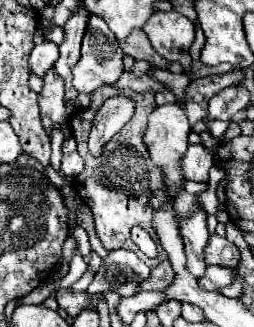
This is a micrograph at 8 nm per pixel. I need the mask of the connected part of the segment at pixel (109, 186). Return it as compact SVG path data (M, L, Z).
M102 86L92 94L92 106L86 110L78 110L72 118L70 118L70 126L72 126L72 134L78 140L78 154L84 158L84 170L74 178L74 188L78 192L78 196L88 204L88 208L94 214L94 228L96 228L96 236L100 238L102 246L110 252L110 250L132 250L136 252L150 268L154 268L158 262L164 262L168 256L166 252L162 252L162 248L158 248L158 256L156 258L148 258L146 254L142 254L130 240L130 228L132 226L140 226L144 228L154 240L158 240L154 226L152 226L152 218L154 218L154 208L150 204L150 196L156 190L166 190L166 182L162 176L162 170L152 162L150 152L144 146L144 130L148 124L148 116L150 112L156 108L154 102L154 94L152 92L144 92L144 94L136 94L136 92L128 92L130 98L136 104L134 116L132 120L104 146L102 156L92 156L88 150L88 134L92 128L92 116L94 112L98 112L98 108L112 96L118 96L120 90L112 88L112 86Z

